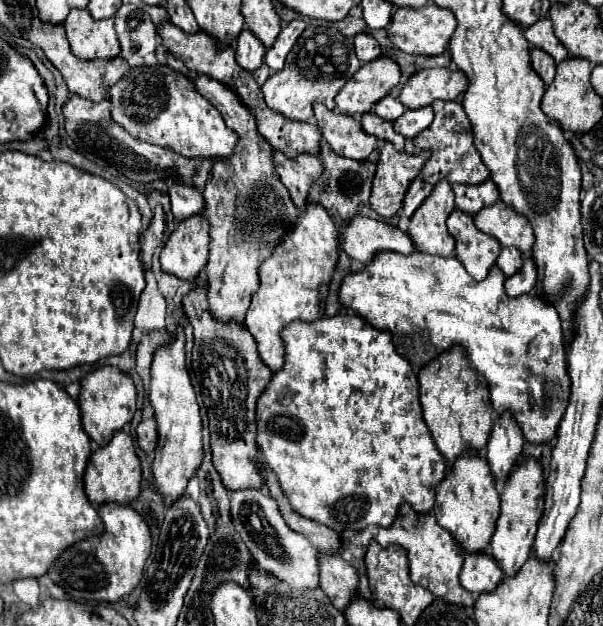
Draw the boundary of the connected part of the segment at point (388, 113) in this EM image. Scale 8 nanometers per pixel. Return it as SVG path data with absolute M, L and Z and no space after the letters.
M386 96L386 98L382 98L376 106L374 106L374 114L378 114L380 118L384 118L384 120L388 120L388 122L394 122L396 118L400 118L402 114L404 114L404 106L402 106L402 102L400 100L396 100L396 98L392 98L392 96Z

